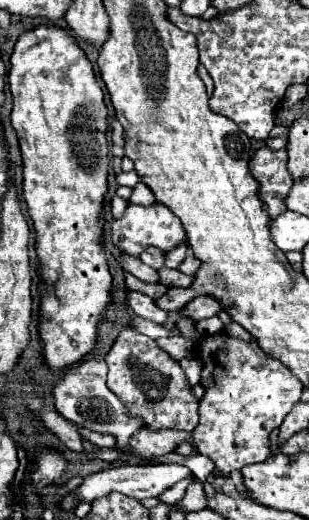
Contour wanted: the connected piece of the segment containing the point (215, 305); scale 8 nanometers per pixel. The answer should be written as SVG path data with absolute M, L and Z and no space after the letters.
M206 294L196 296L192 302L186 304L186 308L182 310L186 316L194 318L194 320L202 320L202 318L212 318L222 310L220 302L216 298L210 298Z

